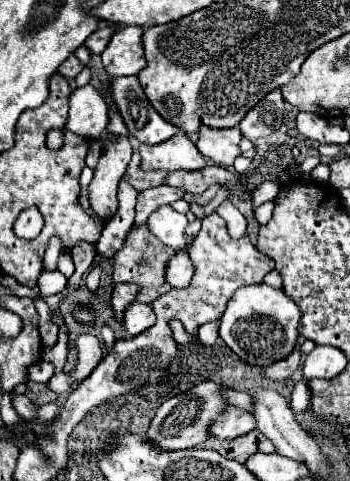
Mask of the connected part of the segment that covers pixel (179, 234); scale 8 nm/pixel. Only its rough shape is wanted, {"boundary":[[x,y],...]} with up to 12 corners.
{"boundary":[[170,205],[148,217],[148,229],[168,247],[186,249],[186,215]]}

